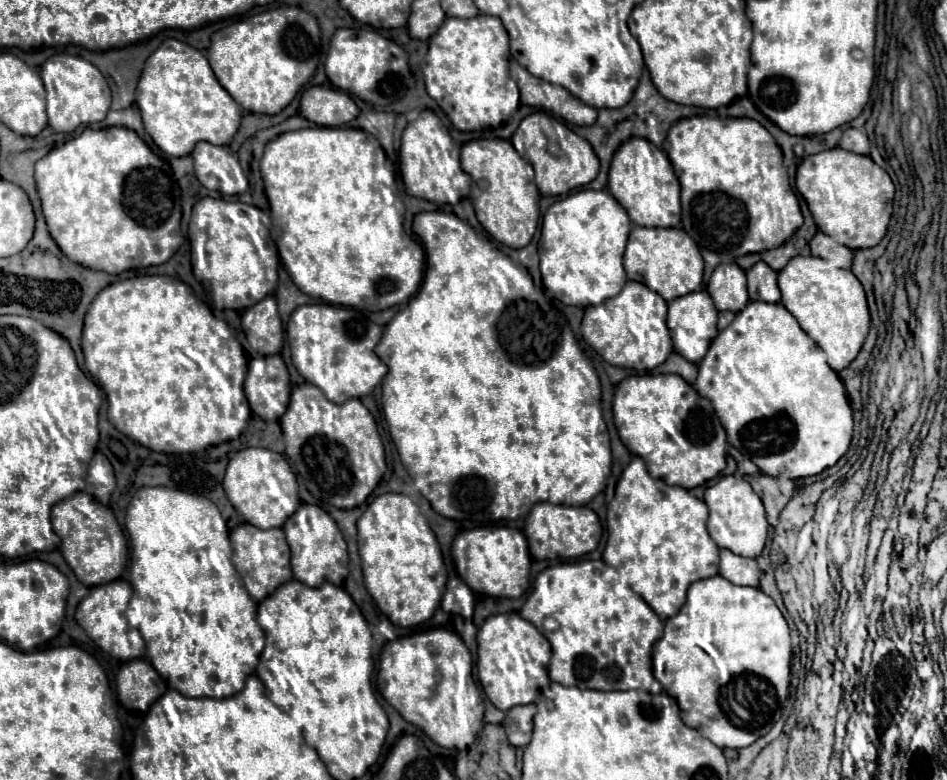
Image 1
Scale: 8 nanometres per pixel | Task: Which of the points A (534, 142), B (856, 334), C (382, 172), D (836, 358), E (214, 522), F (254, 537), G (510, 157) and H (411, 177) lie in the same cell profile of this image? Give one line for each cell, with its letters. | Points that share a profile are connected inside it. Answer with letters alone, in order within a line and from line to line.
A
B D
C
E
F
G
H

